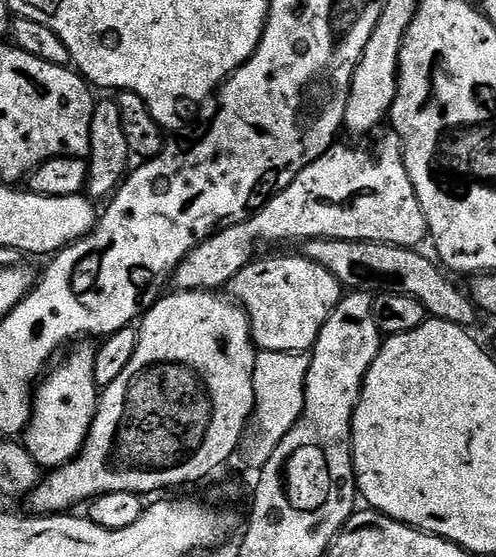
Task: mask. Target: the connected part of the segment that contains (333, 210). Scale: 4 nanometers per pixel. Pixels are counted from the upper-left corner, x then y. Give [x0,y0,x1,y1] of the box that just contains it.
[172,140,428,293]

